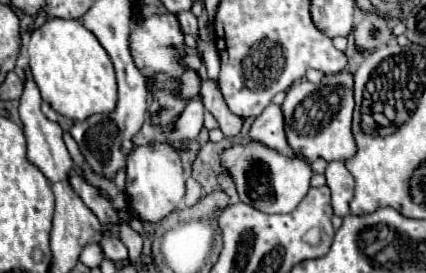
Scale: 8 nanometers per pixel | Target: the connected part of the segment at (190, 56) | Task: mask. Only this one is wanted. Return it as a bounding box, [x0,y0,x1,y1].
[183,35,203,71]

